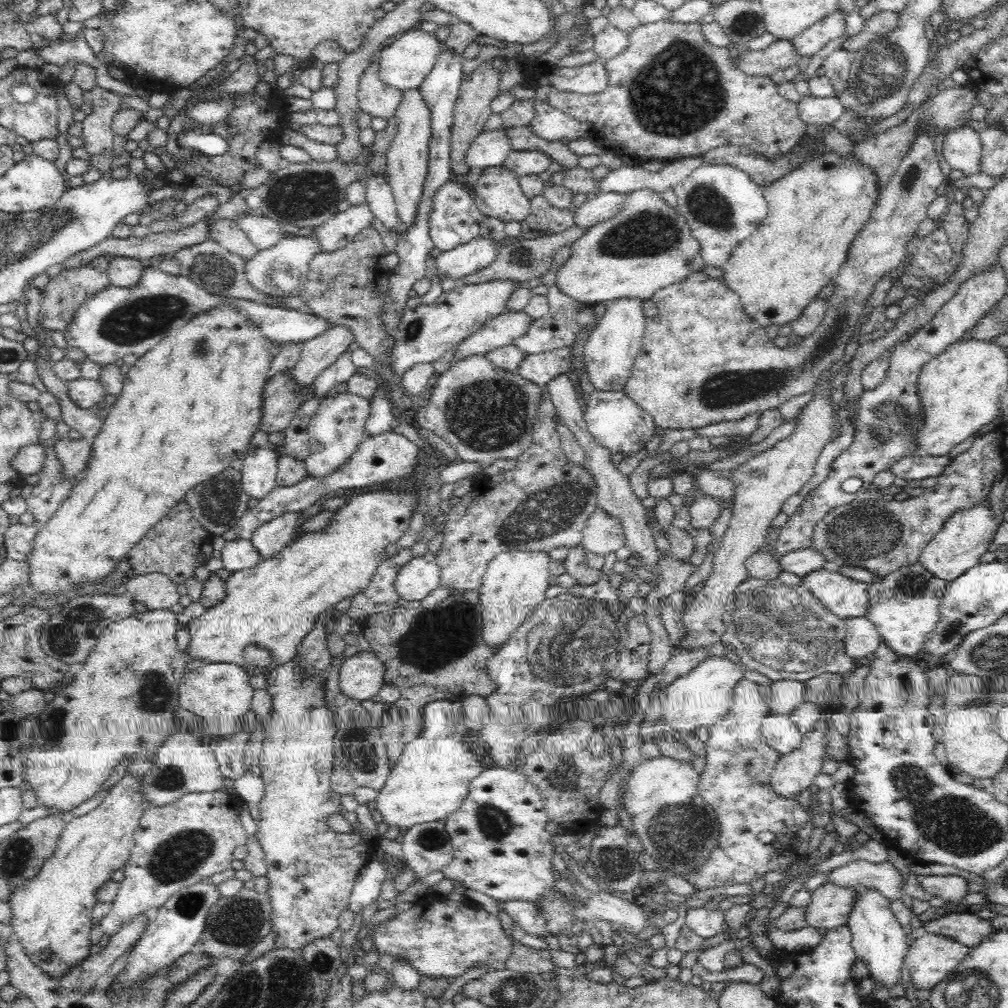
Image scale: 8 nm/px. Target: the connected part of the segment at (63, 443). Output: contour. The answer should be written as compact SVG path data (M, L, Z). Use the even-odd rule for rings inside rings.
M62 436L54 445L56 455L62 463L62 471L66 477L80 476L86 470L92 444L84 437L70 439L68 436Z

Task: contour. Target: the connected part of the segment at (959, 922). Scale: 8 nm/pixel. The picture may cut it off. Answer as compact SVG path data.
M969 911L933 918L922 922L921 926L927 933L951 938L968 947L976 946L980 938L996 931L986 919Z

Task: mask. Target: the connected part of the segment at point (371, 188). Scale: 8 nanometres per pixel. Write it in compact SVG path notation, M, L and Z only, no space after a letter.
M382 177L366 179L366 202L373 213L391 235L400 234L400 216L396 207L392 190L387 180Z

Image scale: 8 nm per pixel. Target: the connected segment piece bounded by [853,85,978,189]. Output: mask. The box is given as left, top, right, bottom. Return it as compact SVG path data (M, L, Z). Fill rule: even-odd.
M958 85L956 87L938 90L934 95L928 97L923 103L917 105L906 118L888 130L878 132L862 142L855 143L853 152L856 159L866 164L879 178L879 189L894 177L900 164L909 154L909 150L914 145L917 137L921 136L921 131L928 132L930 137L937 135L946 135L948 132L958 129L971 127L972 109L976 104L976 95L978 91L972 86Z

